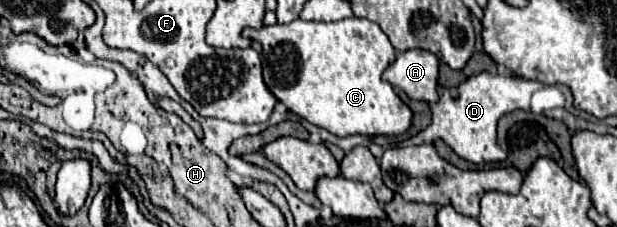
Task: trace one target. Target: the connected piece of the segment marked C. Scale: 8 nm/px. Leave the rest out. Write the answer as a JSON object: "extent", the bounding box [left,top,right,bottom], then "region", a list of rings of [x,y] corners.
{"extent":[244,19,412,137],"region":[[[294,19],[288,25],[270,25],[262,29],[246,27],[244,37],[260,41],[262,45],[262,73],[270,93],[282,101],[292,113],[318,125],[338,137],[348,135],[400,135],[410,127],[412,111],[394,93],[390,83],[382,83],[384,69],[396,59],[396,51],[390,45],[384,31],[368,19],[340,19],[336,23],[314,23]]]}

